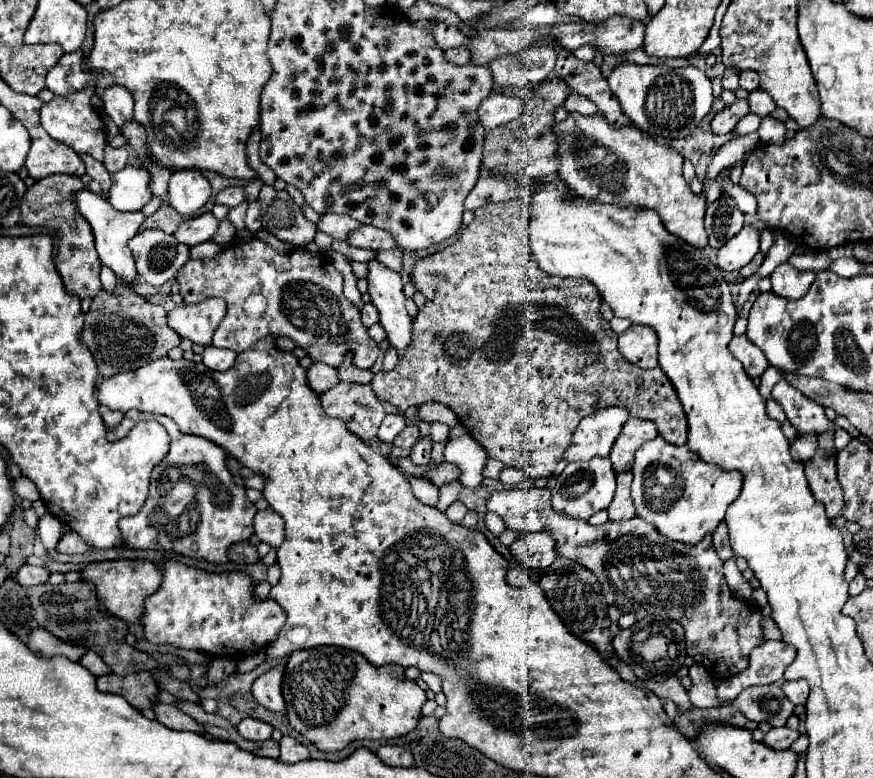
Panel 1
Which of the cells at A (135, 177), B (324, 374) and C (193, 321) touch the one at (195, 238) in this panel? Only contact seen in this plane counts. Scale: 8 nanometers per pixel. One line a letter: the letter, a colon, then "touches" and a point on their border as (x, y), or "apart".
A: apart
B: apart
C: apart

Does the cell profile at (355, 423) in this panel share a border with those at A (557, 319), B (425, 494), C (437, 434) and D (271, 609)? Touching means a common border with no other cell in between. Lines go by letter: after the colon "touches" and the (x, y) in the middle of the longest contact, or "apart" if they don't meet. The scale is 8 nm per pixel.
A: touches (374, 393)
B: apart
C: apart
D: apart

